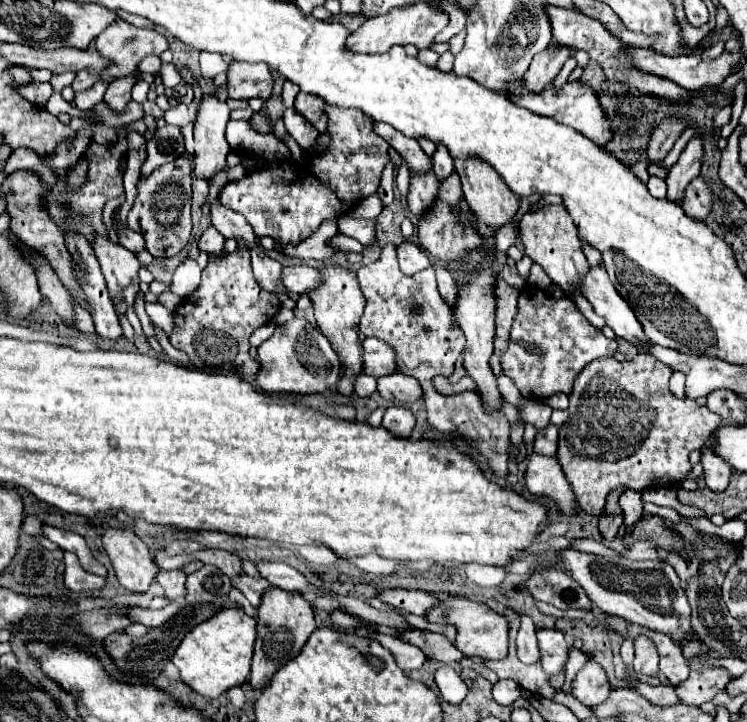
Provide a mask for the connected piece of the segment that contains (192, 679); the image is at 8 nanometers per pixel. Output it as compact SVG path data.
M223 609L209 621L189 631L173 655L181 681L203 697L215 699L235 685L243 685L249 677L257 621L247 617L243 609Z

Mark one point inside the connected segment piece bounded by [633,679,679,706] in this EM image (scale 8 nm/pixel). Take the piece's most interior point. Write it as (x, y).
(664, 695)

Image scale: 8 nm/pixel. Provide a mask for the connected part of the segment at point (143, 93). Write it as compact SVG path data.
M139 81L135 87L133 87L133 99L137 101L137 103L141 103L145 109L147 109L147 113L155 113L155 103L151 103L149 105L149 99L147 99L147 93L149 93L149 89L151 89L151 85L147 83L147 81Z

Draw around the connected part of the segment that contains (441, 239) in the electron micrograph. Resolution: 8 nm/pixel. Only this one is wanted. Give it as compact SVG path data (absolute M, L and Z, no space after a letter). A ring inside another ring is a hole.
M453 171L447 179L441 181L435 203L417 221L417 235L419 235L421 247L427 249L433 257L447 263L457 259L461 251L481 245L481 235L477 233L477 217L473 215L471 209L467 209L467 213L461 209L461 199L463 199L461 181L459 181L459 175Z

